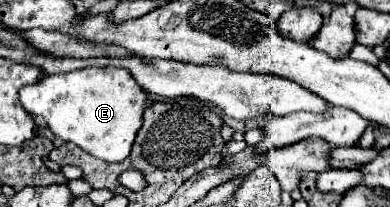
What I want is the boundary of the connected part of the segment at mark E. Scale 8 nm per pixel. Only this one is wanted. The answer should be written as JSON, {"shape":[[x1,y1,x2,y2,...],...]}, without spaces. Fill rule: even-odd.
{"shape":[[87,67,51,77,43,75,37,83,23,87,19,99,29,115,45,119,53,135,109,163,119,163,131,153,147,105,147,97,133,75,115,67]]}

